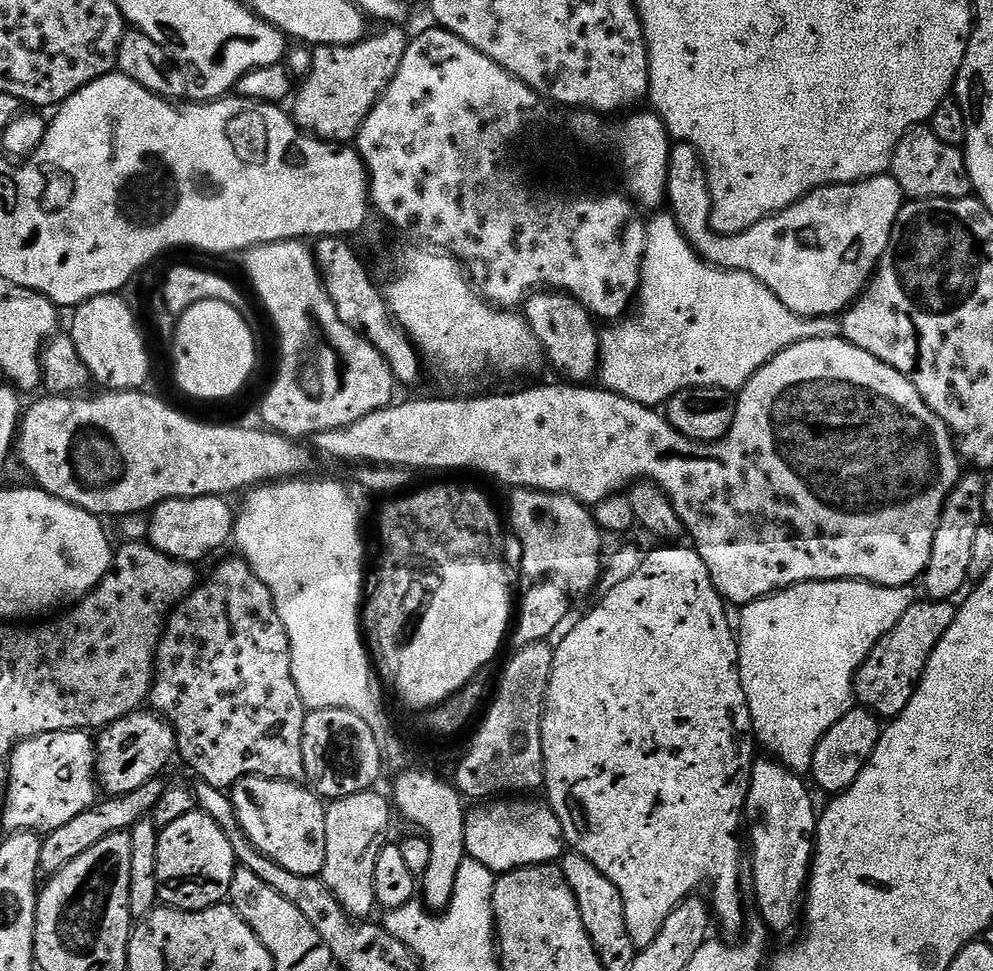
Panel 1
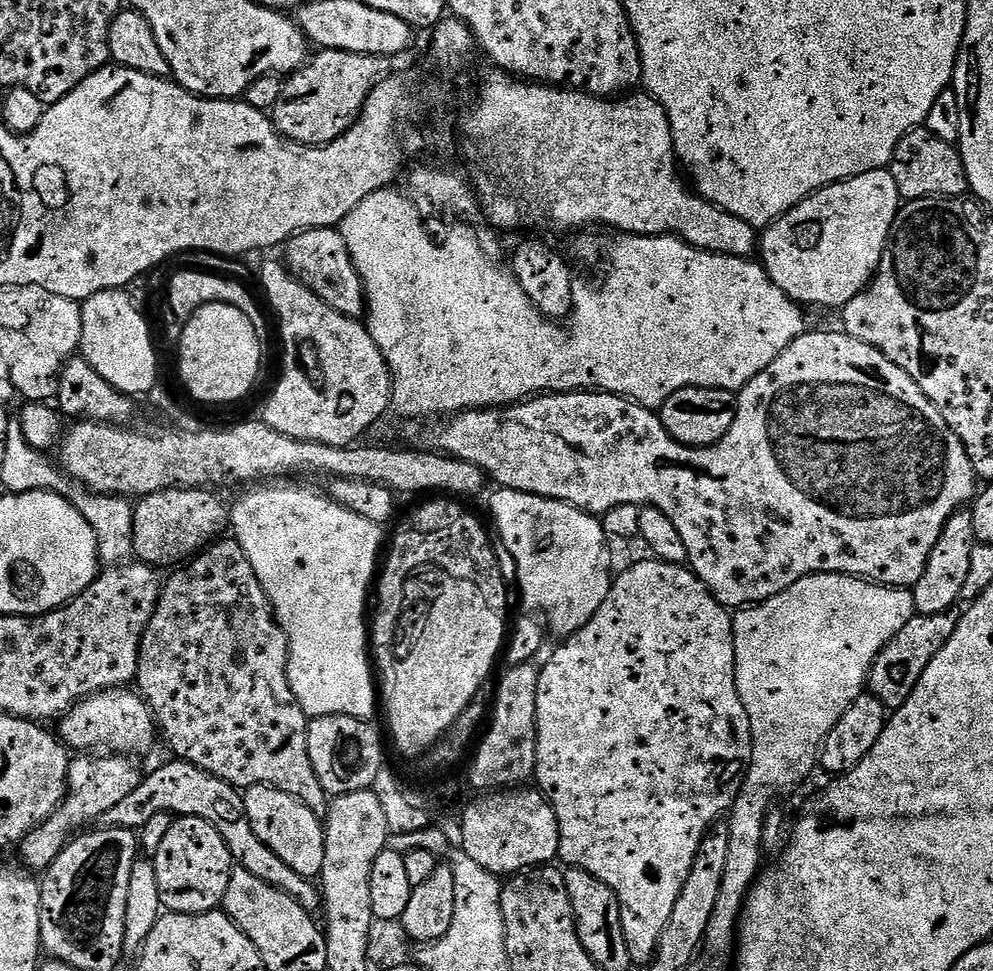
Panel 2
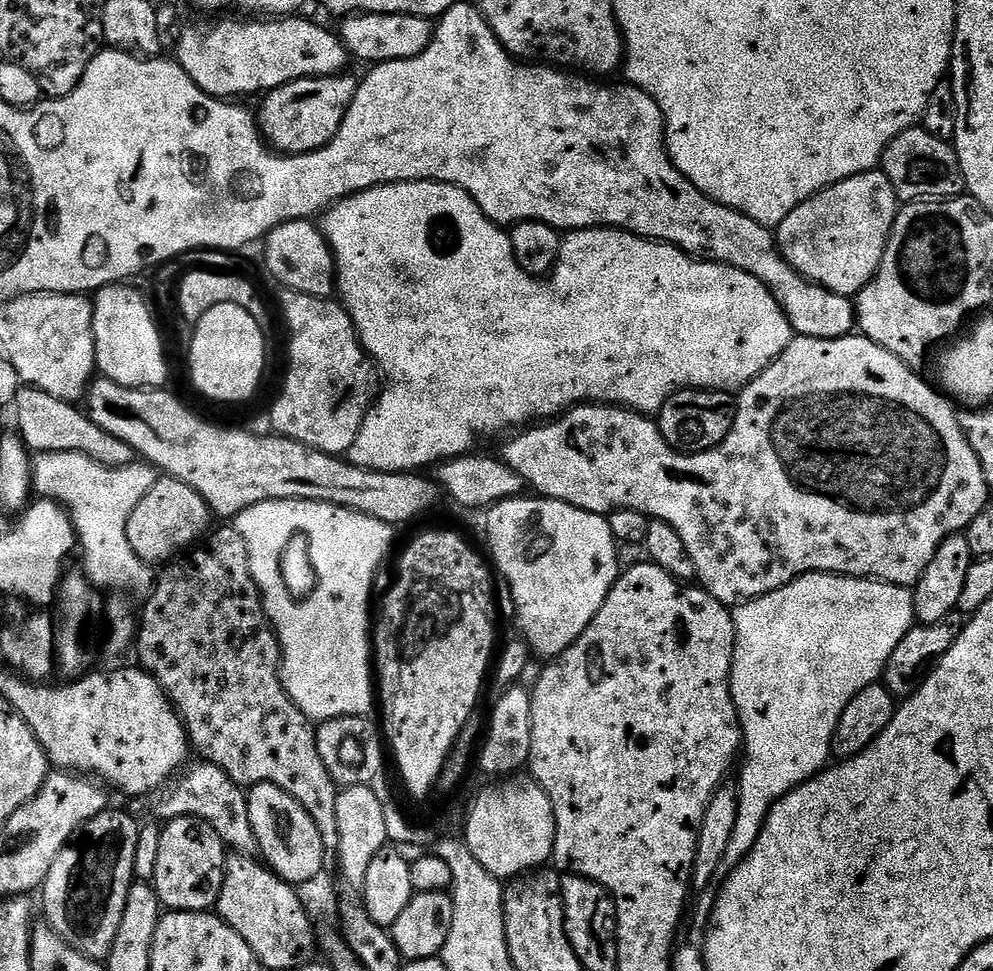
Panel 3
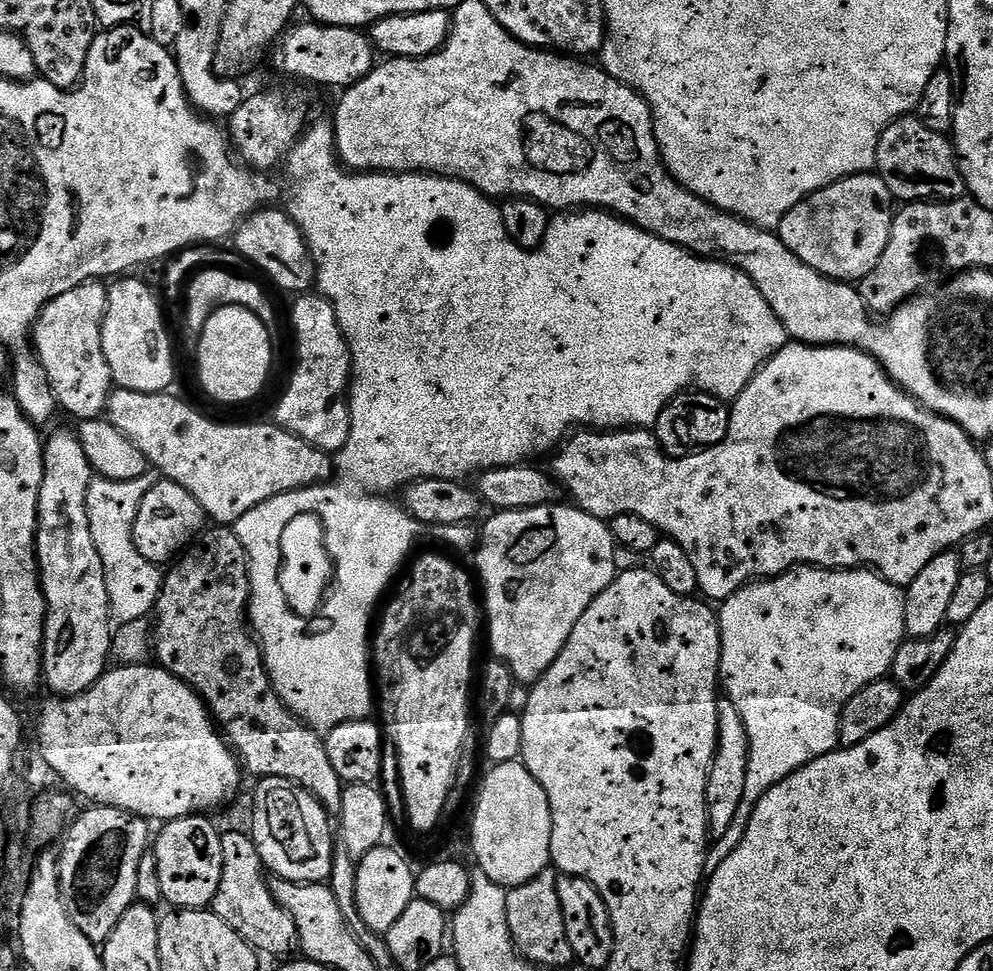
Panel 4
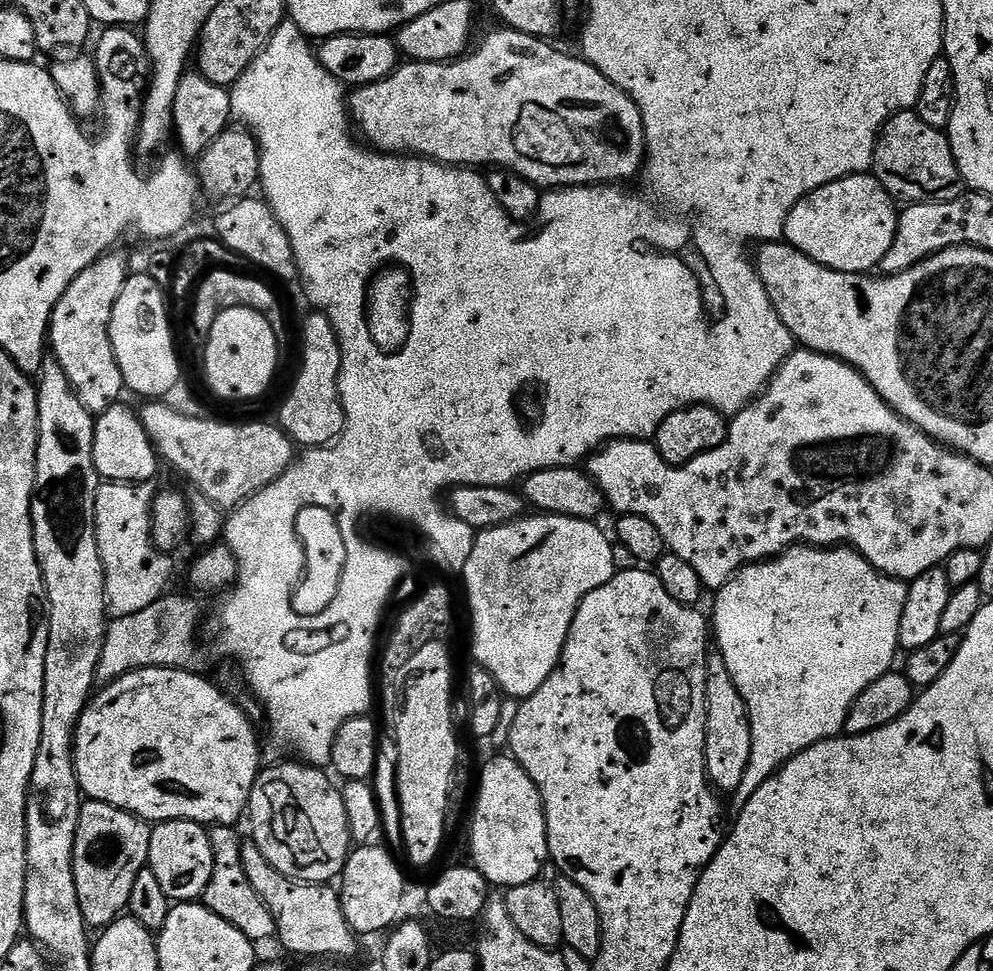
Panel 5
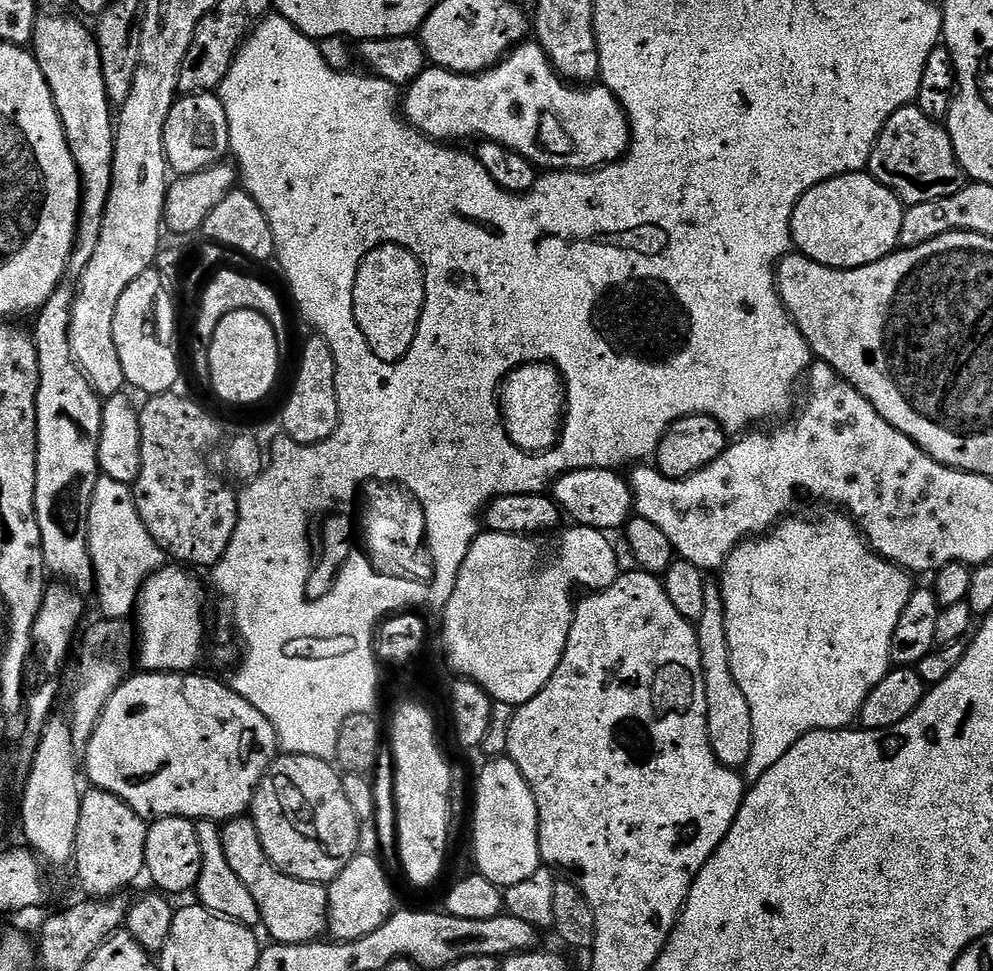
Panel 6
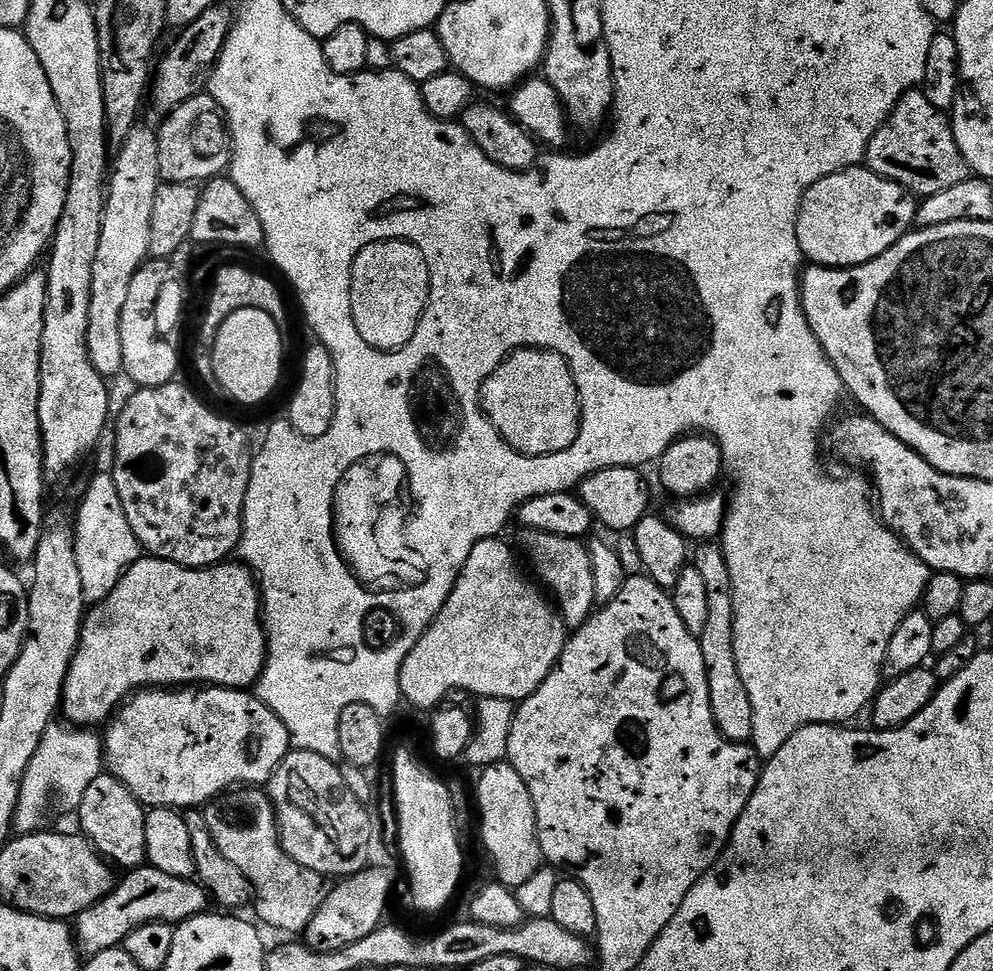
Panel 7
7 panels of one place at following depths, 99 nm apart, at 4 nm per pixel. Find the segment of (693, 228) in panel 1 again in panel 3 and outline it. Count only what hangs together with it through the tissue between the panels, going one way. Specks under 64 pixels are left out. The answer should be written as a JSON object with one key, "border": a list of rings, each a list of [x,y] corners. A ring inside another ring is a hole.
{"border":[[[882,170],[846,178],[802,202],[775,229],[784,261],[799,276],[821,284],[839,296],[855,297],[872,280],[882,262],[898,201],[890,178]]]}

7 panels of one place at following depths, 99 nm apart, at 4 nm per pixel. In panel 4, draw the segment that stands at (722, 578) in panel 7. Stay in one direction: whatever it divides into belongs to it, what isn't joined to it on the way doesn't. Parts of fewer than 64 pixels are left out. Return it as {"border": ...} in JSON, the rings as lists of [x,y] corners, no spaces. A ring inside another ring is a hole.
{"border":[[[724,698],[717,703],[716,753],[708,765],[706,778],[706,810],[708,811],[708,835],[713,841],[720,840],[726,830],[730,830],[730,822],[734,814],[738,814],[738,802],[742,802],[742,793],[746,790],[746,770],[750,742],[746,734],[746,726],[742,722],[742,714]]]}

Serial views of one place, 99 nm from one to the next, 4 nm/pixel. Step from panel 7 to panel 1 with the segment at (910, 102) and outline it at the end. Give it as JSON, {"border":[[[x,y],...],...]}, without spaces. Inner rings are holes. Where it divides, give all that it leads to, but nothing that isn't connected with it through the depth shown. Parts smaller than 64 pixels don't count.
{"border":[[[931,127],[911,128],[898,142],[892,155],[890,174],[898,182],[909,201],[917,200],[962,200],[973,195],[972,179],[964,161],[963,151],[955,144],[938,139]]]}

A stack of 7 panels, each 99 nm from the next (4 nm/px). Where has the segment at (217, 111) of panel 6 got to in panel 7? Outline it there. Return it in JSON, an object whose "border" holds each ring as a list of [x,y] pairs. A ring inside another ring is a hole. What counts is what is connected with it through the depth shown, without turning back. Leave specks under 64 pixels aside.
{"border":[[[201,94],[190,98],[190,102],[182,102],[182,106],[167,113],[165,120],[168,121],[158,128],[158,166],[163,183],[196,186],[201,182],[215,180],[229,171],[232,138],[224,112],[211,94]]]}

